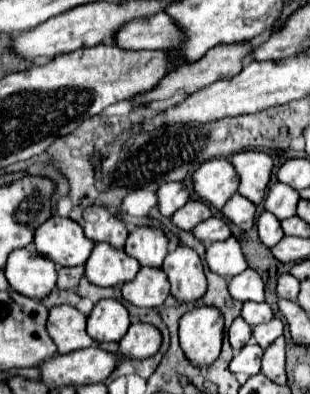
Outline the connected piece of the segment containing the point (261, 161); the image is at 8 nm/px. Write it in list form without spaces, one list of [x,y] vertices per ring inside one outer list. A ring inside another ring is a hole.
[[[241,151],[231,157],[231,163],[241,179],[239,193],[259,205],[273,173],[273,159],[263,151]]]

